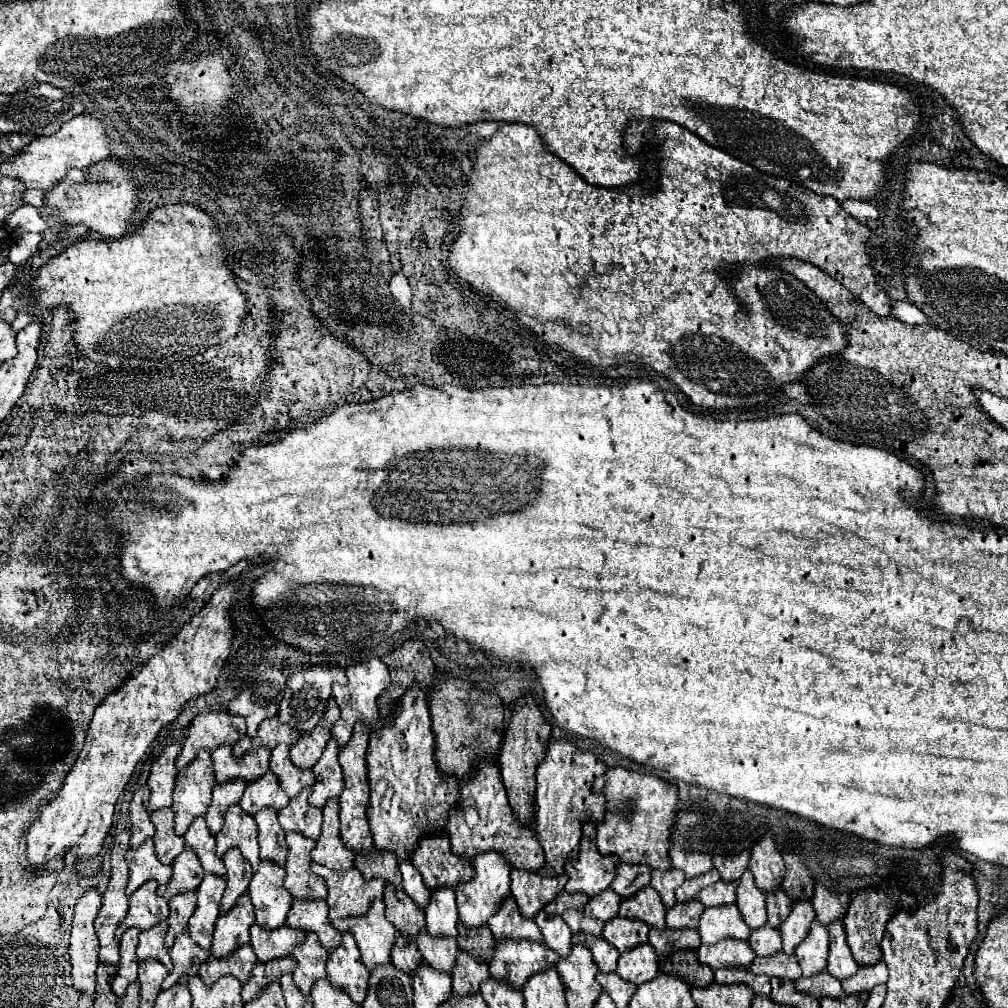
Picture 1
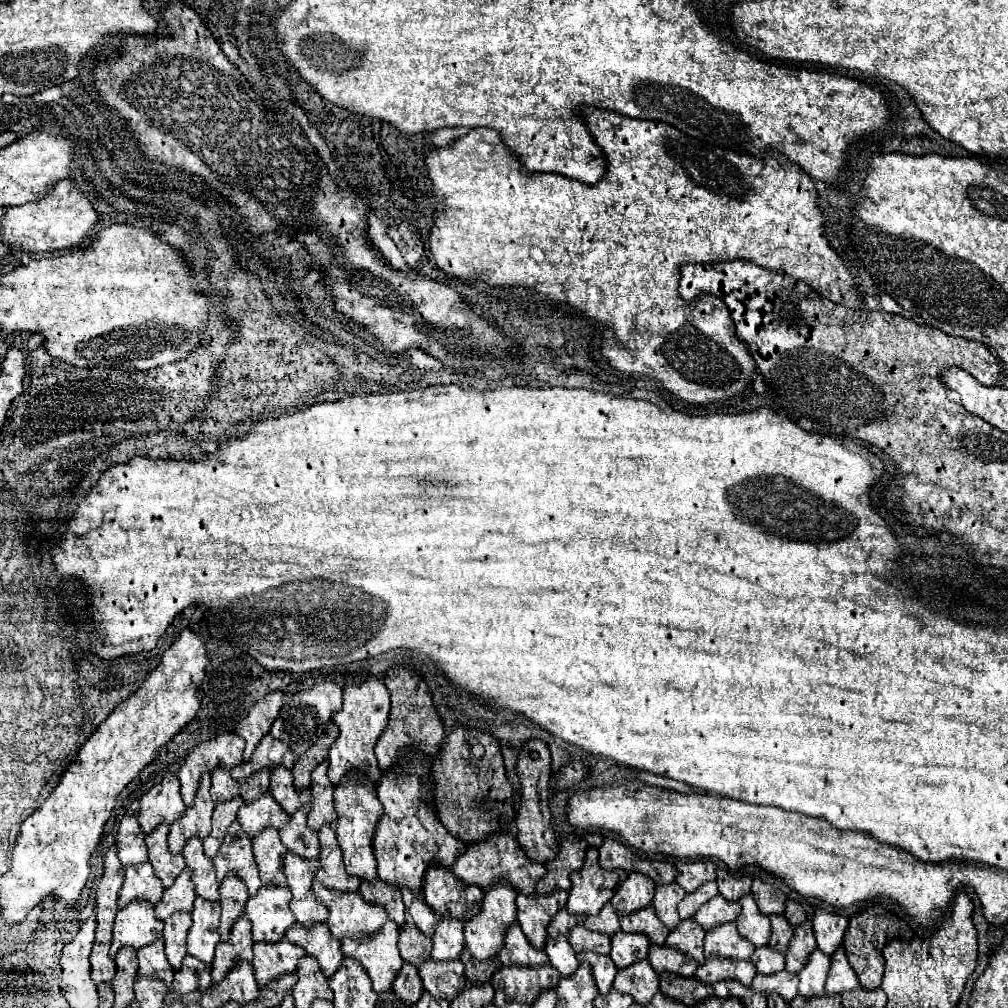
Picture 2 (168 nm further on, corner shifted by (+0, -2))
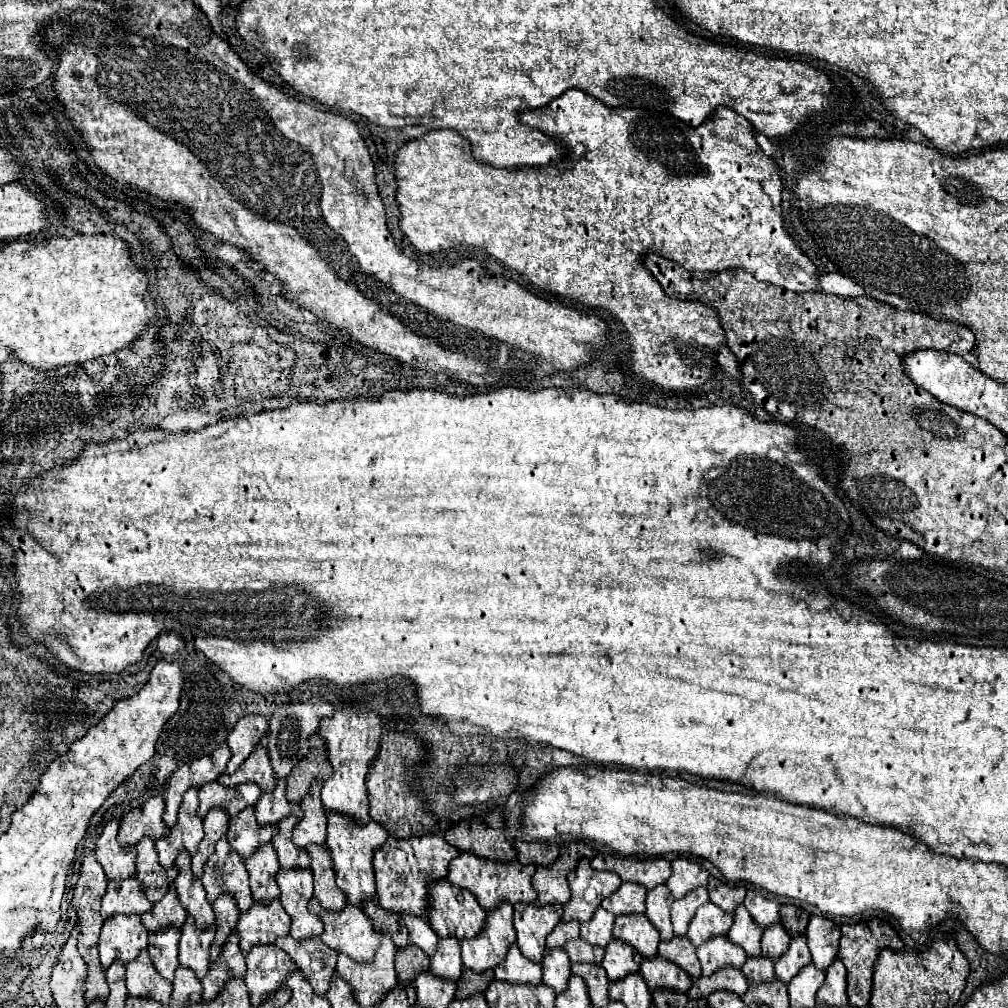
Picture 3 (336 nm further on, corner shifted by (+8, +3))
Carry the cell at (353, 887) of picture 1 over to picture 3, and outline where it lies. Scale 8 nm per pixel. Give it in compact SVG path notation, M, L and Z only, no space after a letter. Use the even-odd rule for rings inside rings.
M314 897L308 909L314 915L318 915L320 921L324 923L324 933L320 935L320 939L330 949L348 955L358 963L370 963L374 959L374 953L382 937L374 935L370 919L366 919L366 913L362 909L348 905L340 913L322 911L322 907L318 907L318 901Z

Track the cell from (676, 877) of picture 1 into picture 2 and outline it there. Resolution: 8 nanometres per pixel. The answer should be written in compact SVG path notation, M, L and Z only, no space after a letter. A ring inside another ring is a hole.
M672 882L672 884L658 884L656 886L656 894L652 900L652 906L656 908L656 916L662 920L664 926L674 928L674 924L678 924L678 902L684 898L684 890Z

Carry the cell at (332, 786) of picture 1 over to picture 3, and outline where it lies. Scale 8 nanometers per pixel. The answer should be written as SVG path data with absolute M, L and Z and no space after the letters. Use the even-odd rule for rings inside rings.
M312 783L310 793L306 795L306 799L302 799L300 807L304 811L304 819L298 821L298 825L294 827L292 841L298 847L306 847L310 843L324 845L326 843L326 813L324 813L322 801L320 801L318 783Z

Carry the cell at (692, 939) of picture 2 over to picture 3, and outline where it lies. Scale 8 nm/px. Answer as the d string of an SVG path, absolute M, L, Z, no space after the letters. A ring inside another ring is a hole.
M674 937L670 941L662 941L658 947L658 955L682 967L692 979L698 979L700 963L696 957L696 949L688 941L688 937Z

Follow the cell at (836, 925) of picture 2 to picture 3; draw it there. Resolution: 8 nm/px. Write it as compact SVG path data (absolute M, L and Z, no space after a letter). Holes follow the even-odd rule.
M812 915L806 927L806 939L808 939L814 967L820 971L826 971L834 963L838 953L840 927L828 917Z

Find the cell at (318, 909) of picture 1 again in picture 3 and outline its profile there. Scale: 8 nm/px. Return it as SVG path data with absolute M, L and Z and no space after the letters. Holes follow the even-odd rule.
M288 935L276 939L274 945L290 955L290 959L312 985L314 993L324 997L324 993L328 991L328 983L334 975L338 955L334 955L334 951L330 951L330 947L326 947L320 939L306 939L304 943L298 943Z

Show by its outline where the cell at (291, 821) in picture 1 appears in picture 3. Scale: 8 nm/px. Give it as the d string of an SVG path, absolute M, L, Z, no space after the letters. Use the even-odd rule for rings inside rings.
M286 817L278 823L278 833L272 839L272 847L278 853L278 861L282 869L306 869L310 867L310 857L306 849L294 847L292 829L298 823L296 817Z

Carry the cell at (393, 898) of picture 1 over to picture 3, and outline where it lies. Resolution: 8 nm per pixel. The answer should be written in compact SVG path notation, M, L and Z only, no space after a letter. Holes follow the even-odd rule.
M408 945L406 951L396 953L396 971L402 987L408 985L408 981L414 981L416 975L428 969L430 969L430 959L426 959L426 953L418 951L418 947Z

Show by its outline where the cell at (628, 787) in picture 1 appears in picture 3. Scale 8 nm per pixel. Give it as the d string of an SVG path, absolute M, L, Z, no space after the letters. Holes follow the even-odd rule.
M600 853L596 855L590 865L598 871L612 871L622 881L632 881L644 885L648 891L656 885L662 885L672 875L670 861L668 859L650 859L650 861L638 861L632 857L612 855L612 853Z

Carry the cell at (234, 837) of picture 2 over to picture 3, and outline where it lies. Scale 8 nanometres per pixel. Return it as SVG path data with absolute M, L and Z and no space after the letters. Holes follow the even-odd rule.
M226 837L218 841L214 855L210 855L210 859L206 861L202 885L206 889L206 899L210 905L218 899L218 895L228 893L236 899L236 905L242 913L248 913L248 909L252 907L248 871L242 857L228 845Z

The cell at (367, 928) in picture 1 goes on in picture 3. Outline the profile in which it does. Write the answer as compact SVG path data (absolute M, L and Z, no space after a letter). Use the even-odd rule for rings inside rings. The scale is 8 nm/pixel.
M382 935L382 945L378 947L372 963L354 963L352 959L346 959L346 955L338 955L336 973L352 985L354 1001L360 1007L378 1005L388 991L398 985L394 955L396 947L390 943L388 935Z

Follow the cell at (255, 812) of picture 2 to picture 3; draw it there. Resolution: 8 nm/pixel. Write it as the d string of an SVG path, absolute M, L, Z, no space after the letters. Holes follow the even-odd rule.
M246 809L238 813L234 819L230 819L230 829L228 829L228 843L234 847L242 859L254 855L254 851L262 845L268 843L276 835L276 825L258 825L254 819L254 811Z

